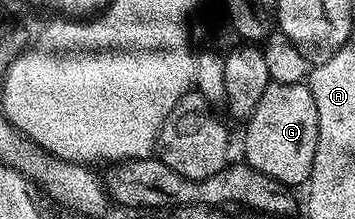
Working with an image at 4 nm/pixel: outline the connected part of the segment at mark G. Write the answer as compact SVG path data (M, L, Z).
M270 83L264 90L264 98L260 98L260 106L256 106L250 119L245 121L244 128L246 128L245 163L253 166L260 174L266 174L268 178L274 178L276 182L287 186L305 185L309 181L318 145L318 115L316 114L316 98L312 98L309 87L305 83Z

